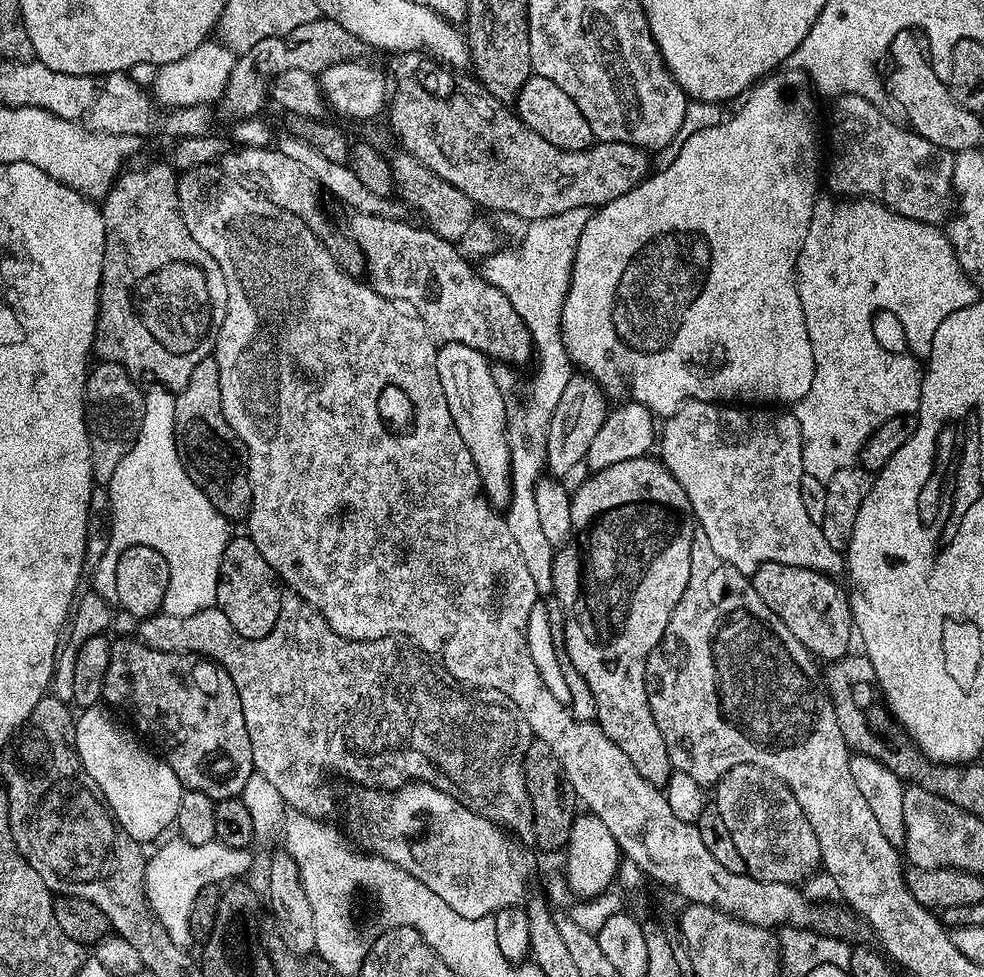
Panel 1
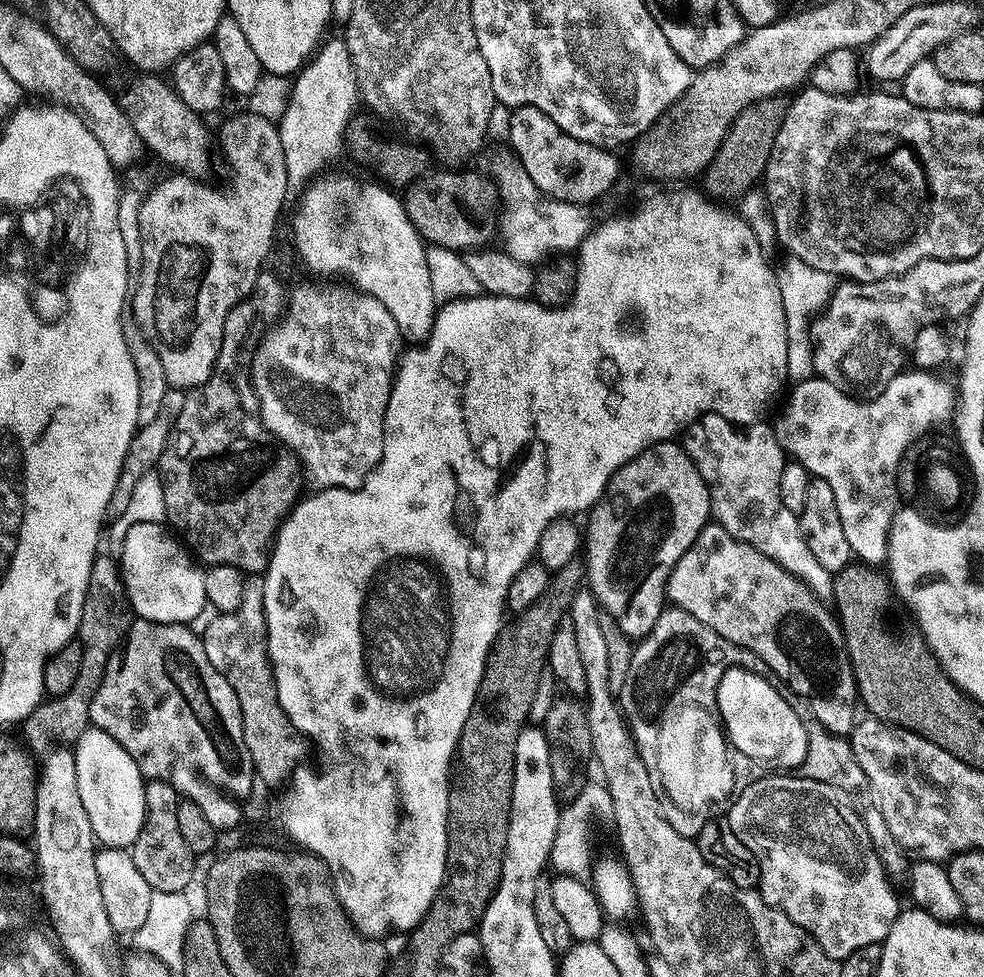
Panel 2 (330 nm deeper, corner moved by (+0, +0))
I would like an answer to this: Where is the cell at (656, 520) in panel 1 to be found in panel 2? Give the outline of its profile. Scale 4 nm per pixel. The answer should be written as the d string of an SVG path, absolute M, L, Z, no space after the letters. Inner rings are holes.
M679 443L651 444L609 478L600 501L592 505L586 516L588 532L586 528L582 536L583 551L588 551L586 584L592 589L597 604L620 621L620 628L629 638L647 636L649 628L660 617L666 604L668 575L678 558L690 550L698 534L708 525L711 514L712 503L706 482Z

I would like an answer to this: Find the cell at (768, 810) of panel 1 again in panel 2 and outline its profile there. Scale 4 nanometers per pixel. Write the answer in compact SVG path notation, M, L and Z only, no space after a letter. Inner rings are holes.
M780 775L784 776L753 779L746 790L733 799L726 813L727 831L755 852L760 862L758 891L761 898L798 922L798 926L809 932L818 946L835 960L845 960L854 950L862 950L862 946L883 945L890 934L890 926L894 926L902 911L902 904L896 901L896 892L884 873L884 864L863 818L856 813L847 794L834 785L812 776Z

